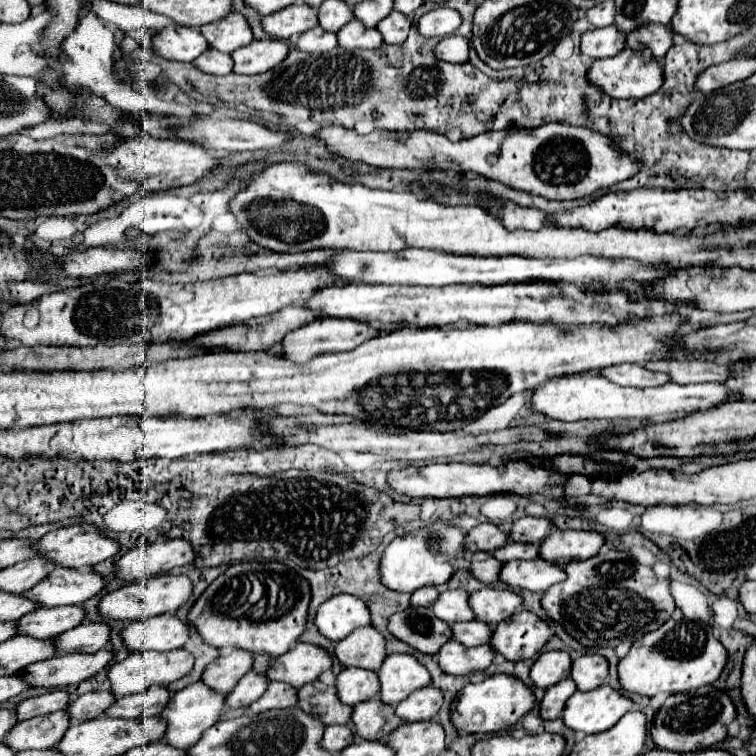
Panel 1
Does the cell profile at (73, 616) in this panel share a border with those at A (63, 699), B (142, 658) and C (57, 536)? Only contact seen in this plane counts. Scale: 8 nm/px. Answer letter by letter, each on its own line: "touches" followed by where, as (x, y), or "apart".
A: apart
B: apart
C: apart

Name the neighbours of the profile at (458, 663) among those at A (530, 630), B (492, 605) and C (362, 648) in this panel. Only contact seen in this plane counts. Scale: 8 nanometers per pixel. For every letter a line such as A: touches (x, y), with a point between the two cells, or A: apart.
A: touches (494, 649)
B: apart
C: apart

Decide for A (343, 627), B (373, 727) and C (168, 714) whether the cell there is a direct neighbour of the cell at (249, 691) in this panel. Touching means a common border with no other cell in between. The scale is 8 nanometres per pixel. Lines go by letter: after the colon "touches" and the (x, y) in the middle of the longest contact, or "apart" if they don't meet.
A: apart
B: apart
C: touches (226, 701)

